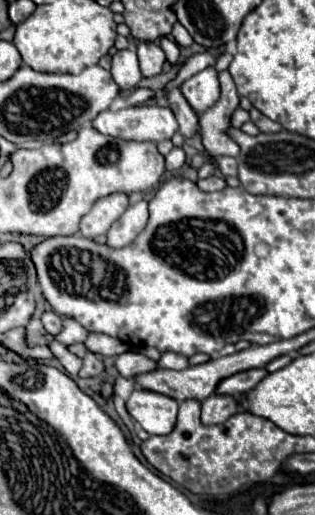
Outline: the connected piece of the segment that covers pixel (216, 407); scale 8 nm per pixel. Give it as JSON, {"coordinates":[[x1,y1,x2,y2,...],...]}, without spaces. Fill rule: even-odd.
{"coordinates":[[211,395,201,403,201,423,203,425,215,425,227,421,231,415,239,413,241,405,237,397,223,397,223,395]]}

